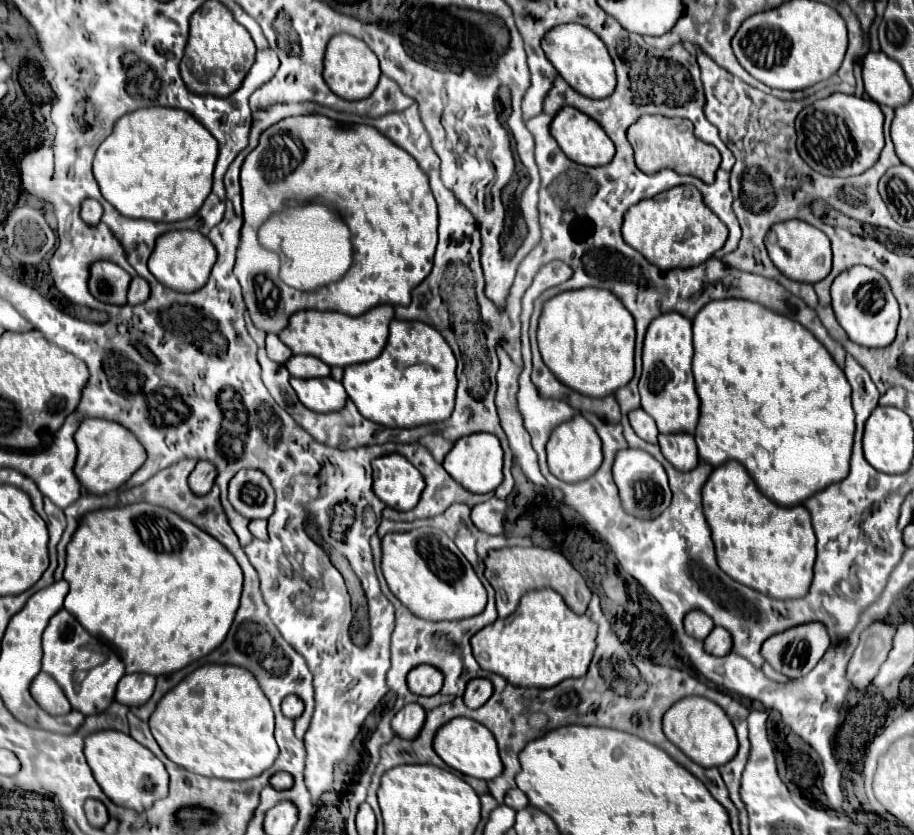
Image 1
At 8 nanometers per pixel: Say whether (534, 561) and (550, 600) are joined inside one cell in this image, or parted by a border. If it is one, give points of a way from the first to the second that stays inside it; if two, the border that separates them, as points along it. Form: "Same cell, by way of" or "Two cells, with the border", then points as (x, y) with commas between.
Two cells, with the border (498, 618), (505, 619), (508, 615), (511, 615), (517, 609), (518, 603), (526, 593), (545, 588), (557, 591), (574, 613), (583, 614)

